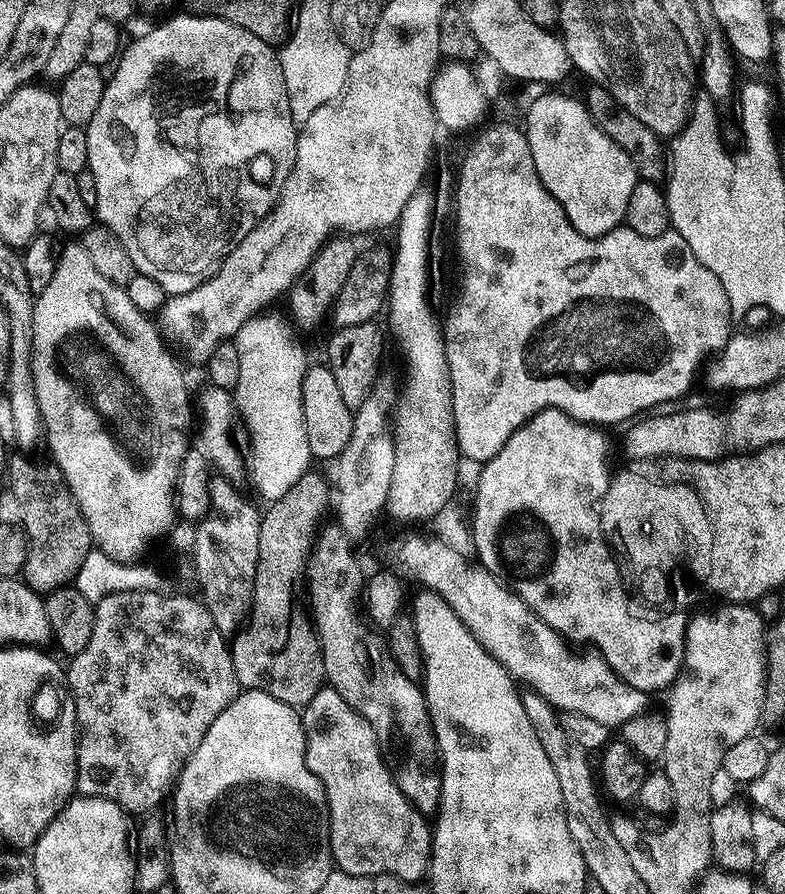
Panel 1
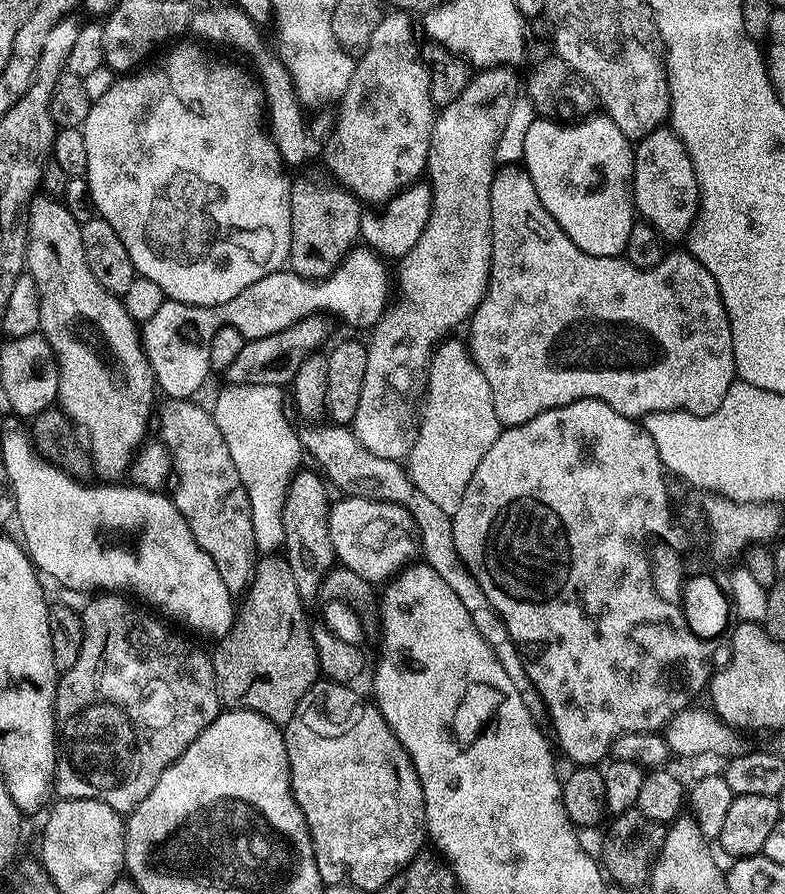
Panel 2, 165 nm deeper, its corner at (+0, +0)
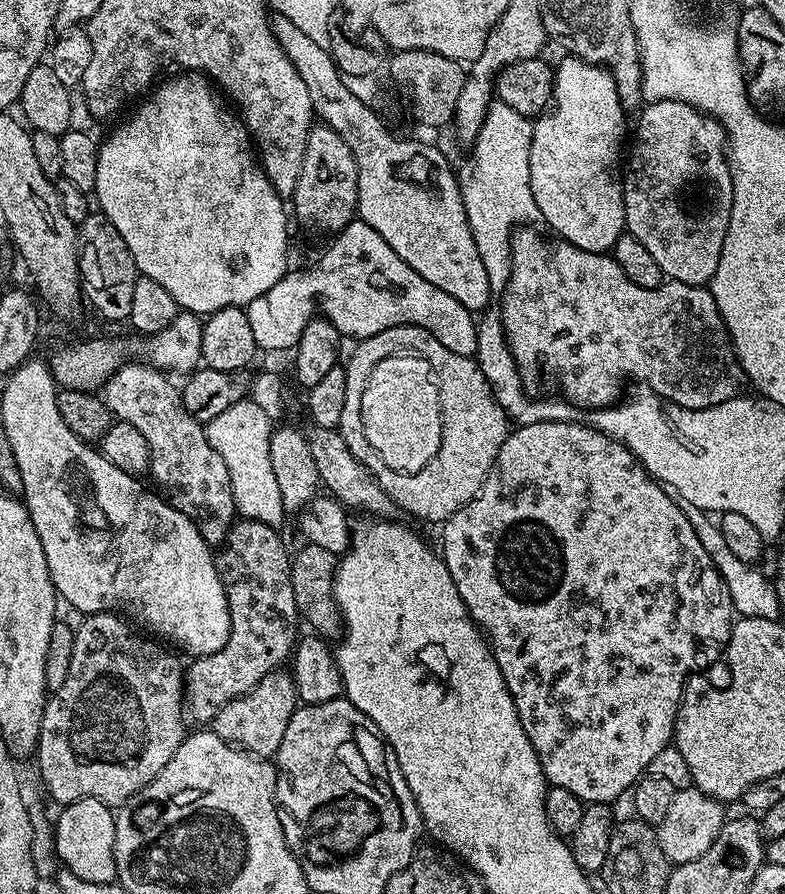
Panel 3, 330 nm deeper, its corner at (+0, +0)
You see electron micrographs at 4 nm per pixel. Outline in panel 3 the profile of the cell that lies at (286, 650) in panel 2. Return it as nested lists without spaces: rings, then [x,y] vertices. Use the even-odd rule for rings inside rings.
[[[284,670],[271,672],[256,688],[227,703],[210,722],[211,731],[228,743],[261,759],[275,757],[286,726],[298,706],[296,687],[291,675]]]

